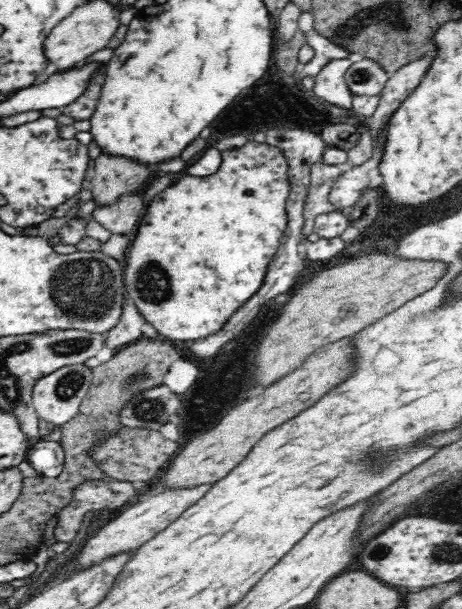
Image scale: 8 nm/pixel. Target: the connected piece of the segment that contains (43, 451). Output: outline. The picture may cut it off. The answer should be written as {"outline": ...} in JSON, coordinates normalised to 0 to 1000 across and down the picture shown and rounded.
{"outline":[[[87,721],[61,739],[58,759],[82,780],[117,787],[134,777],[141,744],[130,726]]]}

